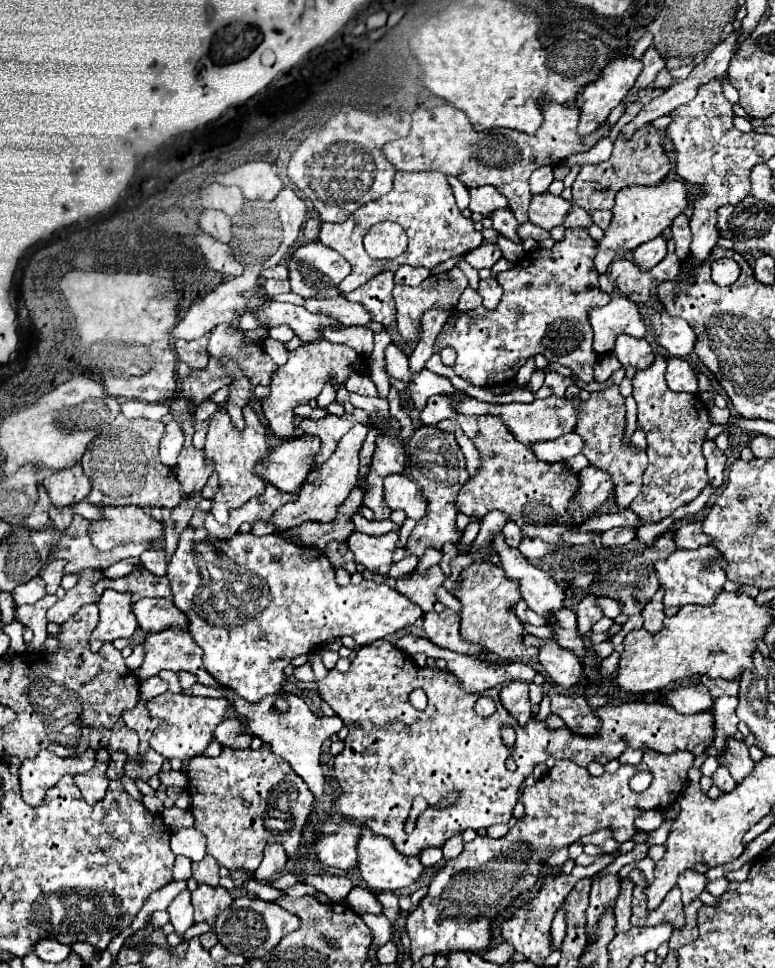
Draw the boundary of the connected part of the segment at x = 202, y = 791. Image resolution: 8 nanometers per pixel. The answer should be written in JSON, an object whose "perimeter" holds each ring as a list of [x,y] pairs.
{"perimeter":[[[224,747],[218,757],[192,757],[186,769],[192,797],[194,827],[206,835],[206,853],[226,869],[254,871],[262,851],[270,843],[282,843],[292,857],[300,849],[302,829],[312,811],[314,795],[288,763],[282,763],[270,747],[234,751]]]}

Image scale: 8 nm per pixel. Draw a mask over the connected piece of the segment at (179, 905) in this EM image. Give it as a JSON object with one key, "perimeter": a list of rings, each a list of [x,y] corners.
{"perimeter":[[[184,889],[168,907],[170,923],[176,927],[176,933],[182,937],[184,931],[194,923],[192,917],[192,903],[190,903],[190,891]]]}

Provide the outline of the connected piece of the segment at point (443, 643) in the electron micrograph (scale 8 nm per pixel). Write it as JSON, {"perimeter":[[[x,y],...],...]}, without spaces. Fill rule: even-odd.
{"perimeter":[[[444,609],[440,613],[426,613],[424,633],[438,647],[444,647],[456,653],[482,653],[480,647],[474,647],[472,643],[466,643],[464,639],[460,639],[458,623],[460,623],[458,613],[450,609]]]}

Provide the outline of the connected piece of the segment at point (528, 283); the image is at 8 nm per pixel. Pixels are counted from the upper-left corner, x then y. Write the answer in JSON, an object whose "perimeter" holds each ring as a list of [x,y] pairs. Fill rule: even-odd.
{"perimeter":[[[566,229],[562,241],[554,243],[554,249],[536,247],[524,255],[512,269],[498,273],[496,281],[504,289],[502,301],[494,311],[476,307],[472,311],[464,311],[456,317],[454,323],[446,323],[442,333],[436,339],[434,351],[438,353],[442,347],[452,347],[458,355],[456,373],[472,385],[478,387],[496,387],[506,381],[512,381],[518,369],[528,357],[534,357],[538,351],[552,351],[554,363],[570,367],[578,379],[592,383],[594,381],[594,349],[592,349],[592,327],[588,323],[588,309],[606,305],[612,297],[604,293],[598,285],[598,273],[594,269],[594,239],[588,235],[588,229]]]}

